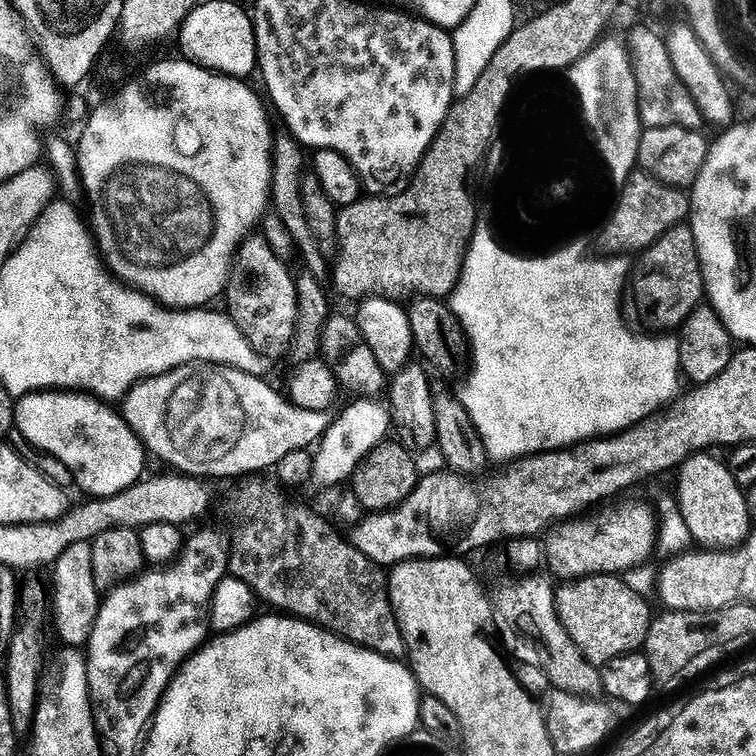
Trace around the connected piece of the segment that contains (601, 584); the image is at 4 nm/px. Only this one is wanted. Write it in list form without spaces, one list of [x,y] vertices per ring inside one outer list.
[[[596,574],[568,583],[556,591],[559,620],[592,665],[603,669],[616,658],[643,649],[654,619],[645,595],[632,590],[619,575]]]

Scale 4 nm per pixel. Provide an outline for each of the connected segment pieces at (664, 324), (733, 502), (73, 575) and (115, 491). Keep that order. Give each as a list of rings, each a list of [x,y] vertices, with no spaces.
[[[691,227],[669,228],[659,242],[647,249],[647,256],[652,263],[648,272],[648,304],[652,307],[652,320],[660,327],[657,329],[679,329],[706,300],[704,268],[700,264],[700,251],[696,248]]]
[[[697,452],[678,469],[680,481],[676,484],[675,499],[682,518],[690,530],[693,541],[708,550],[738,548],[748,539],[748,497],[745,489],[738,486],[727,463],[708,452]]]
[[[78,542],[78,546],[70,546],[70,550],[56,560],[54,571],[52,588],[50,586],[50,612],[53,617],[56,615],[56,632],[61,642],[69,644],[72,650],[83,649],[92,638],[102,603],[101,589],[96,587],[91,543]]]
[[[66,390],[37,392],[30,396],[21,396],[16,400],[14,428],[15,431],[21,432],[34,447],[50,453],[54,458],[58,458],[58,462],[66,462],[66,466],[70,466],[72,471],[75,487],[88,492],[84,494],[92,498],[117,496],[145,479],[146,449],[140,443],[140,439],[132,433],[132,428],[124,421],[123,415],[112,408],[115,407],[88,394],[75,394]]]

